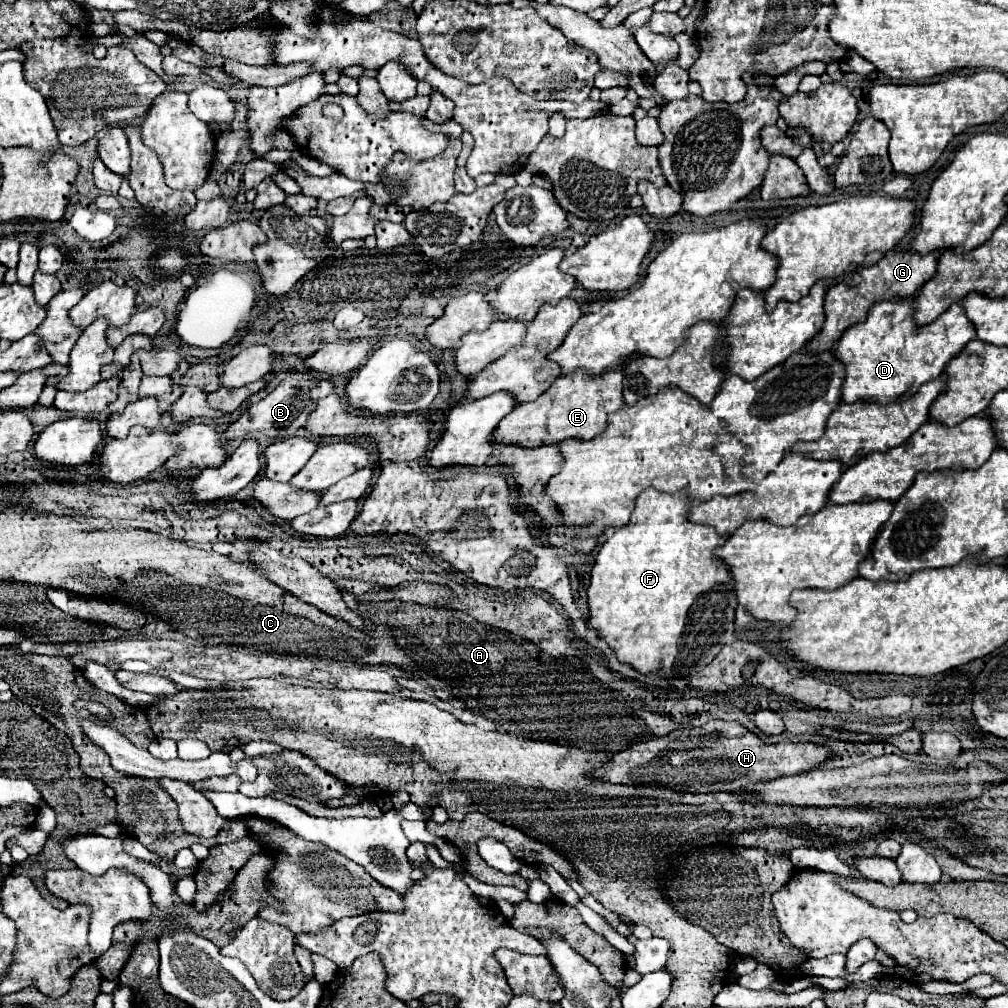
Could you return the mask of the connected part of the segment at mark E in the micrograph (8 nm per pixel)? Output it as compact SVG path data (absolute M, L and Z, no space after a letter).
M621 366L601 372L599 376L575 370L573 374L559 376L549 390L545 390L537 400L517 404L511 414L507 414L495 434L495 442L521 444L521 446L541 446L551 442L561 442L567 438L591 440L607 428L609 414L623 408L623 374Z

